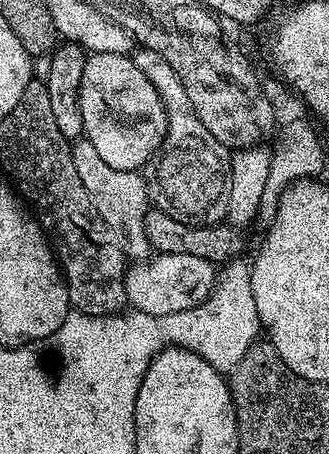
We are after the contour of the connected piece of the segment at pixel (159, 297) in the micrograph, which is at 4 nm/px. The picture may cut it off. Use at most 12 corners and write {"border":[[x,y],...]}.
{"border":[[159,253],[126,271],[137,312],[176,315],[210,298],[216,269]]}

